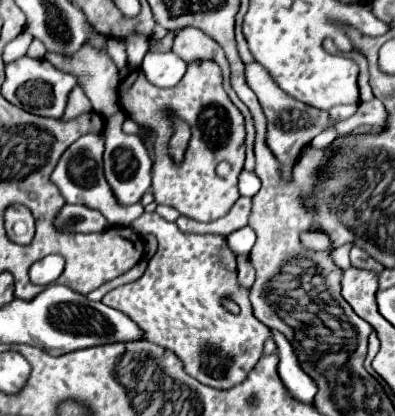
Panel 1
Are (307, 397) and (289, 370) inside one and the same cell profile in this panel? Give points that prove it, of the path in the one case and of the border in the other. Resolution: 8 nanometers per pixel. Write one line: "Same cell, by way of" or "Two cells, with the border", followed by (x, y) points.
Same cell, by way of (300, 384)

